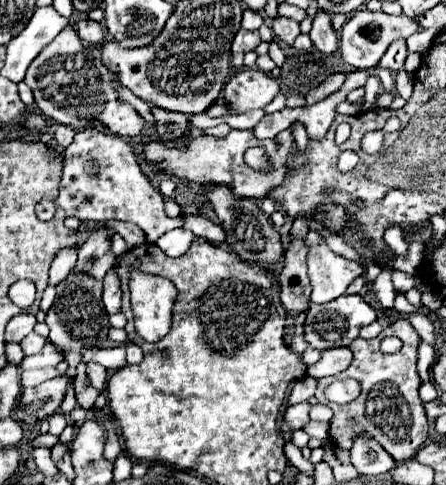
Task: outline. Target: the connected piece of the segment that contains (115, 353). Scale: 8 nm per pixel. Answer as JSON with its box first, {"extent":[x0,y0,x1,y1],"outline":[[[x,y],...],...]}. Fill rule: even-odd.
{"extent":[82,346,126,372],"outline":[[[116,346],[116,348],[94,348],[94,350],[86,350],[82,354],[82,361],[98,362],[102,364],[108,372],[116,372],[122,366],[126,366],[126,350],[124,346]]]}

